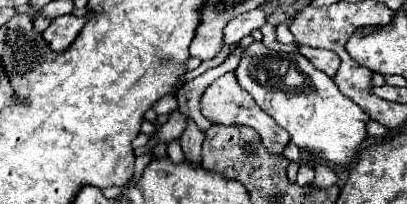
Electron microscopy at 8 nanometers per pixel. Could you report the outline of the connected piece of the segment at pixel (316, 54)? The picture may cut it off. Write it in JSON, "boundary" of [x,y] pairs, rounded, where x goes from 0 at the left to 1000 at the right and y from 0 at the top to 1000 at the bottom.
{"boundary":[[[732,225],[732,255],[742,275],[752,275],[781,343],[791,343],[811,382],[821,382],[830,314],[835,314],[835,284],[821,255],[791,245],[791,235],[762,235],[762,225]]]}

